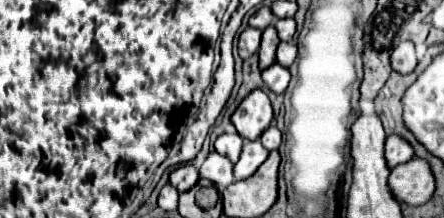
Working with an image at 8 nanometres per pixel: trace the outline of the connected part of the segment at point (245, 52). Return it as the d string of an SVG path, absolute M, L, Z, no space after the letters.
M245 28L239 34L239 44L237 44L239 46L239 56L243 60L251 58L257 52L259 42L261 42L261 30L257 30L257 28Z

